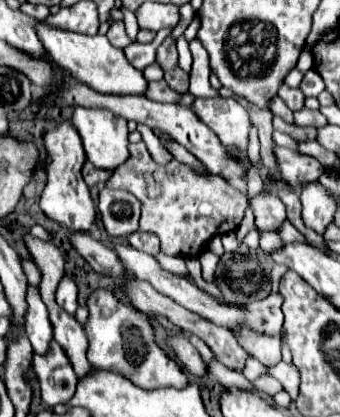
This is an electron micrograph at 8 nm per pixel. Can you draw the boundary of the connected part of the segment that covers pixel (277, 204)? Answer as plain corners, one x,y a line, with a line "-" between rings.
260,191
250,199
250,207
256,217
256,227
264,231
276,231
278,225
286,219
284,203
278,197
272,197
268,191

